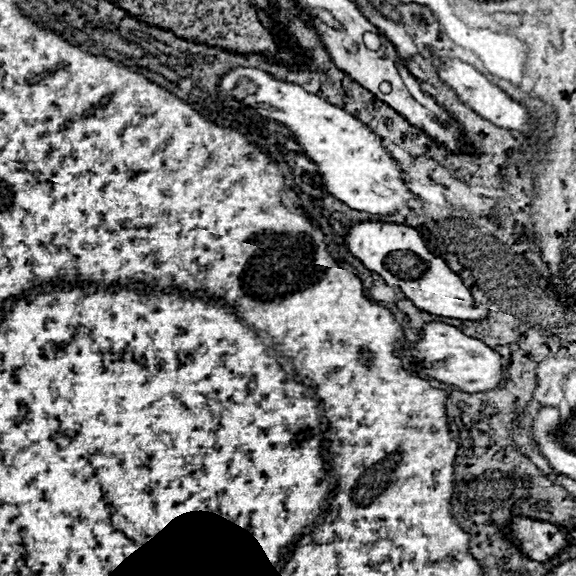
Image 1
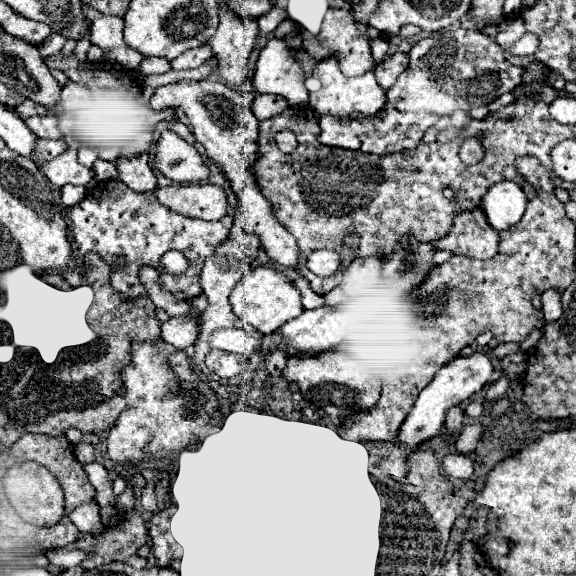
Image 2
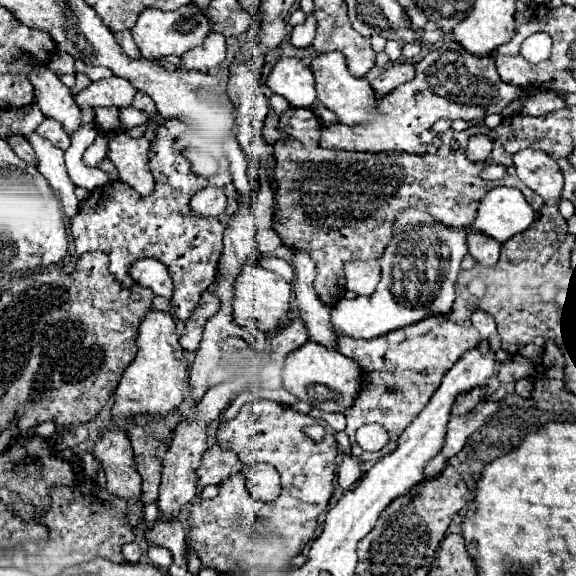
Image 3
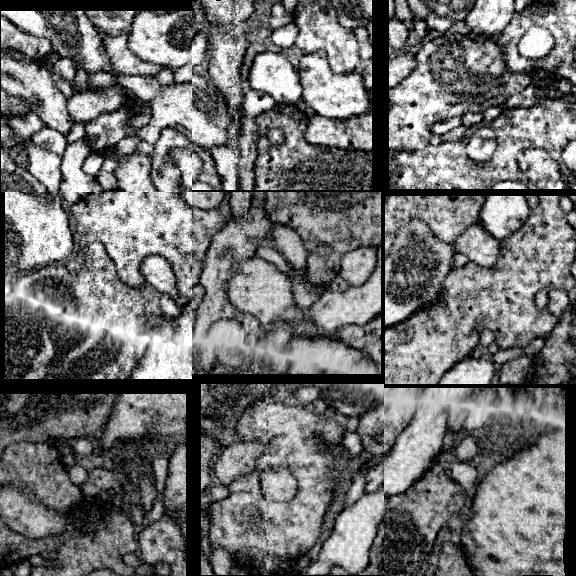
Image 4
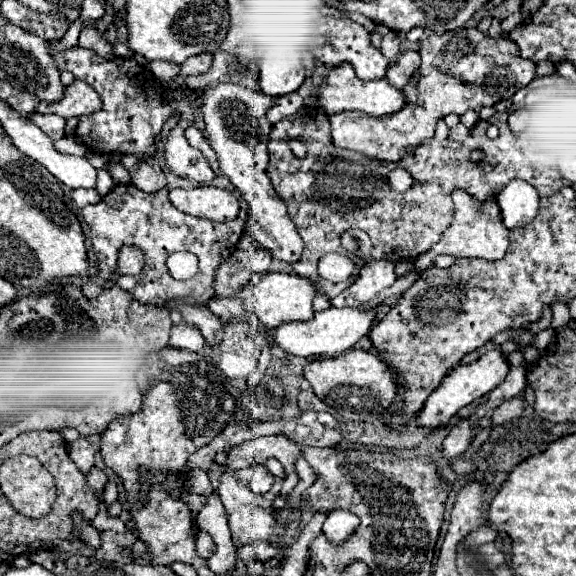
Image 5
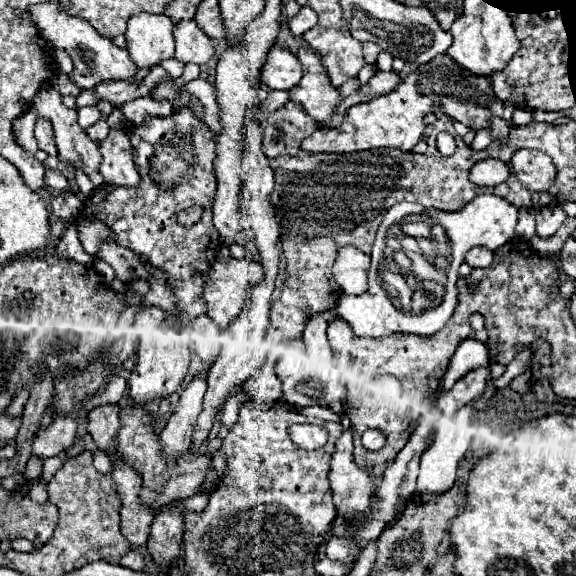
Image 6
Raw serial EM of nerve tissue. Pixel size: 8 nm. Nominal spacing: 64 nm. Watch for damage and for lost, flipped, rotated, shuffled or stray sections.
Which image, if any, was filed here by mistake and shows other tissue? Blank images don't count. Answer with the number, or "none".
1

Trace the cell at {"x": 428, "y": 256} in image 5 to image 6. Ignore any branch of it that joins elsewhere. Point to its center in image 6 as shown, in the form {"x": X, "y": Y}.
{"x": 477, "y": 258}

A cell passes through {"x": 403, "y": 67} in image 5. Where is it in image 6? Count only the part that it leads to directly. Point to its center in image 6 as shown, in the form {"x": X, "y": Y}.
{"x": 382, "y": 84}

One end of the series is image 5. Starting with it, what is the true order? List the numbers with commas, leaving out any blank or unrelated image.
5, 2, 4, 3, 6

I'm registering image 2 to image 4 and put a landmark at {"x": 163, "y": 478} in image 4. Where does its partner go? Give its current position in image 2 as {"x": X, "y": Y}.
{"x": 173, "y": 470}

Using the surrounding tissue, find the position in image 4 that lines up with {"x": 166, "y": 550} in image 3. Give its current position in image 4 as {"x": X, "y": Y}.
{"x": 165, "y": 560}

